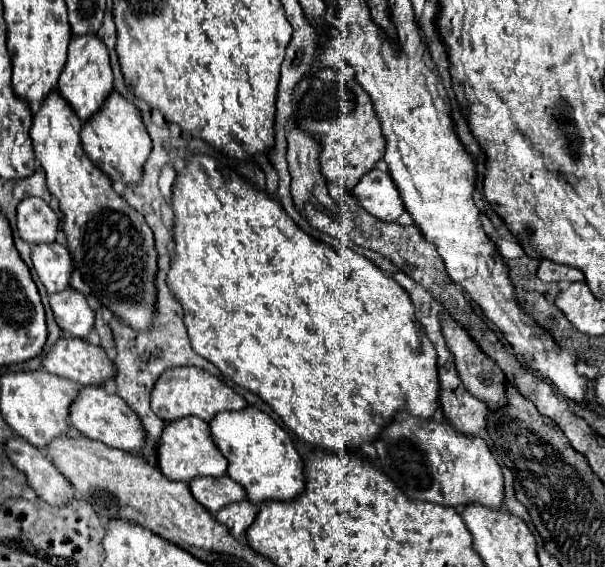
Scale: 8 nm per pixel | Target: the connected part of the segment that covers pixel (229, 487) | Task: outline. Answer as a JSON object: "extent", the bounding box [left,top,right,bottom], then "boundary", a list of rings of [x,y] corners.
{"extent":[190,475,246,513],"boundary":[[[228,475],[212,477],[212,479],[196,477],[194,483],[190,483],[190,491],[194,499],[198,499],[200,505],[204,505],[210,513],[218,513],[218,509],[246,499],[242,485],[228,479]]]}

